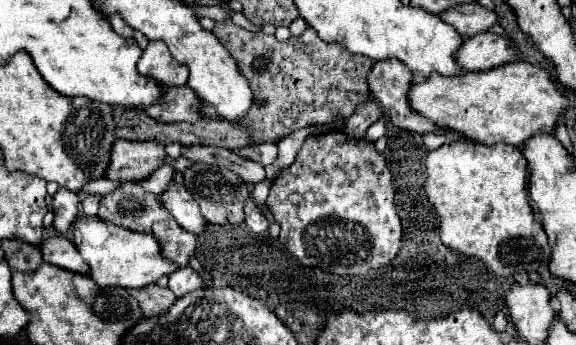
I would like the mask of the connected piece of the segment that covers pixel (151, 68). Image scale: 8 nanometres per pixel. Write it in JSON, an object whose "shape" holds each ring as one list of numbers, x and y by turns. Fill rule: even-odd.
{"shape":[[164,41,148,43,138,59,138,73,154,79,160,87,182,87,188,81,188,69,172,59]]}

